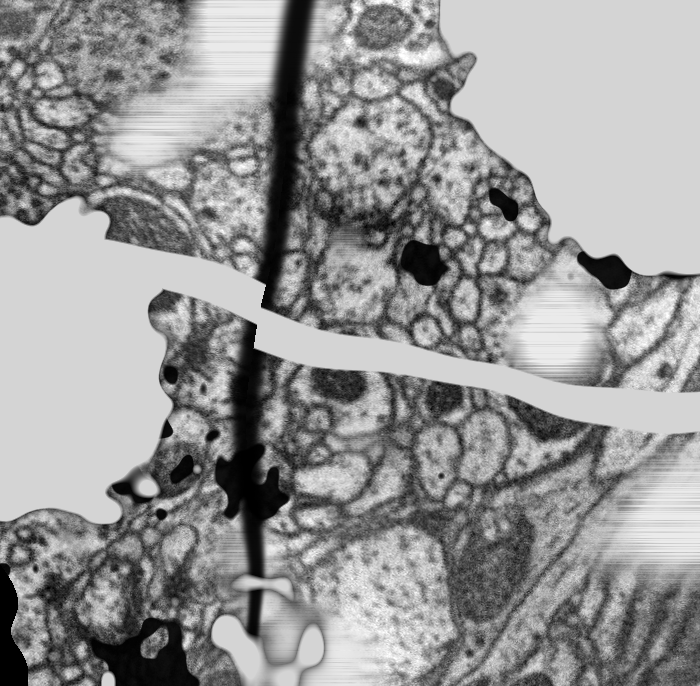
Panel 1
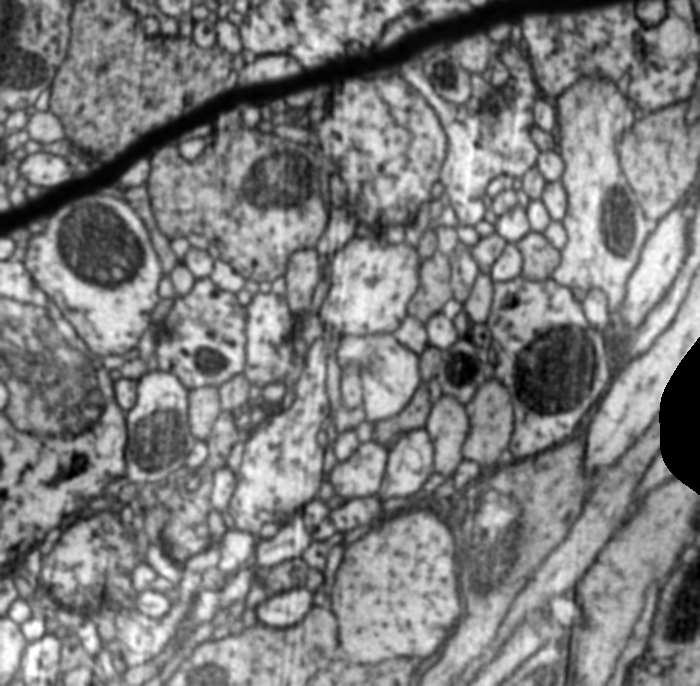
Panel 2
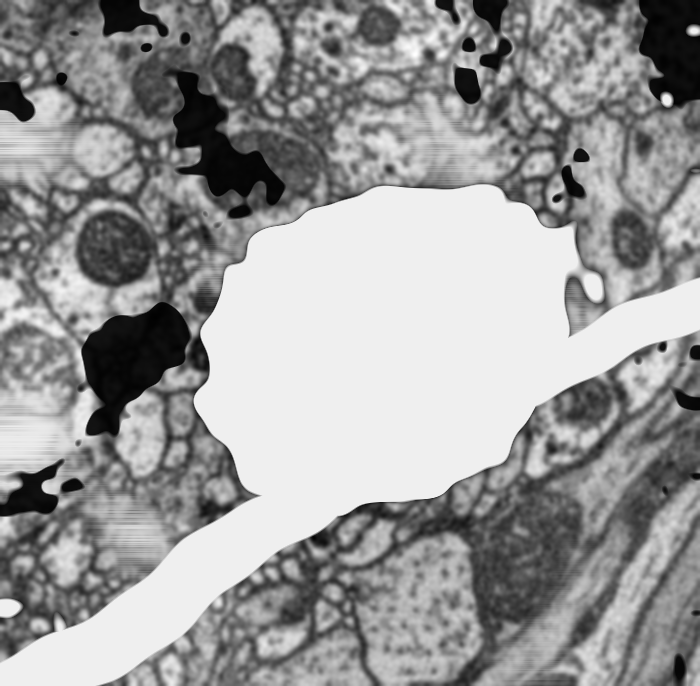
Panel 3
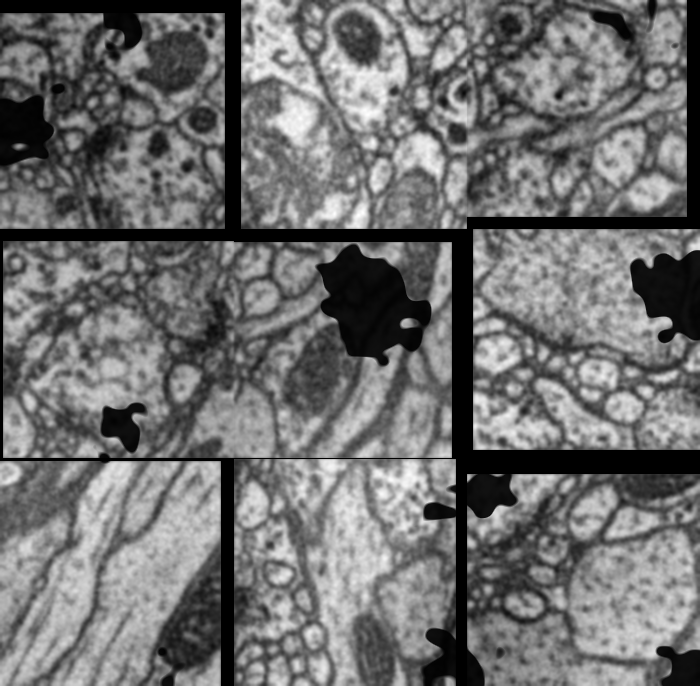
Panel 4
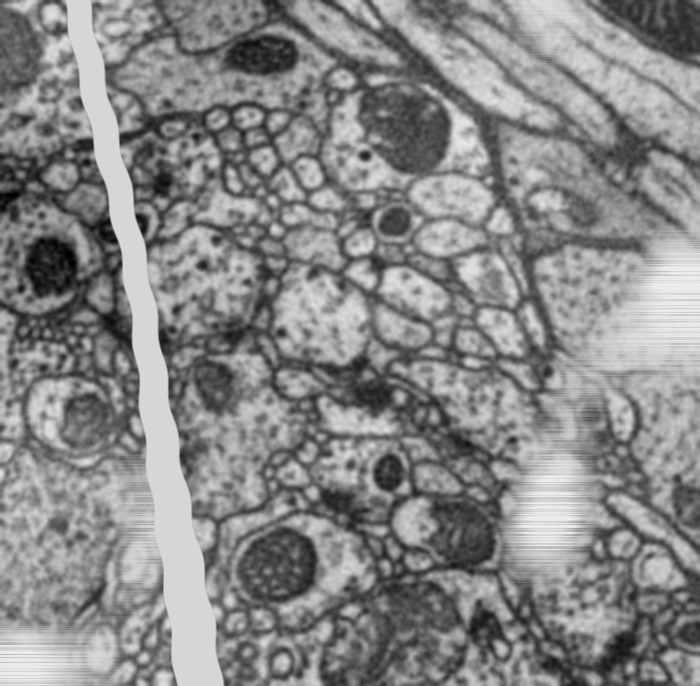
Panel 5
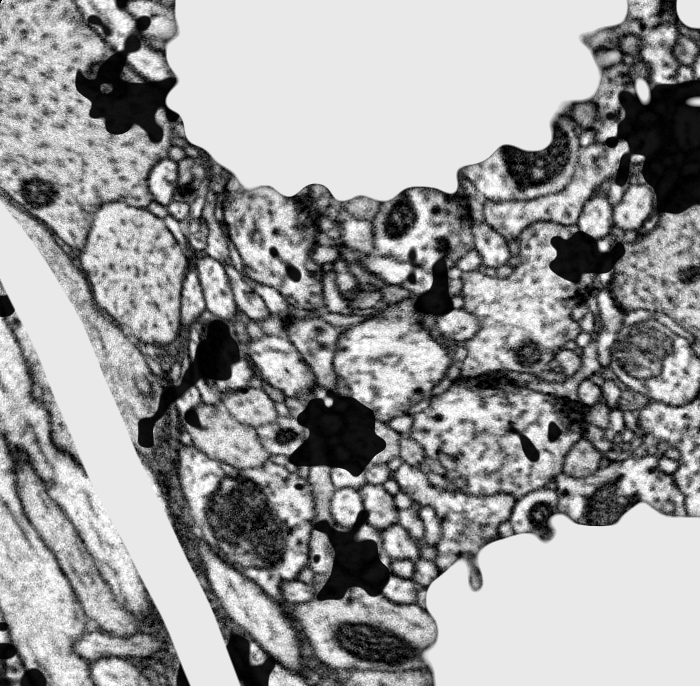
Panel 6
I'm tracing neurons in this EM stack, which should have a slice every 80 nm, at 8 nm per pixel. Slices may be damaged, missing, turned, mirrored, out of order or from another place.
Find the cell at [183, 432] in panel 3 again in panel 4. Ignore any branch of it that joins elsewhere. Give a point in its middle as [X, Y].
[462, 174]

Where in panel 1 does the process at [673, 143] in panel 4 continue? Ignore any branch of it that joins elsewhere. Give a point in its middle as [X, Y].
[436, 447]

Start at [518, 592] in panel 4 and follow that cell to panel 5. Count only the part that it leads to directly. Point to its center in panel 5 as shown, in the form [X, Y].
[622, 414]

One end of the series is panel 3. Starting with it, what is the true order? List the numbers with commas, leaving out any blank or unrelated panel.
3, 1, 2, 5, 6, 4

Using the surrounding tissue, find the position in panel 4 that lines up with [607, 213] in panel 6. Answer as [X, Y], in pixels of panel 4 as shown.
[611, 397]

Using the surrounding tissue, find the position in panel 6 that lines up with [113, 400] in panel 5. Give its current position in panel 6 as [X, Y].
[607, 361]

